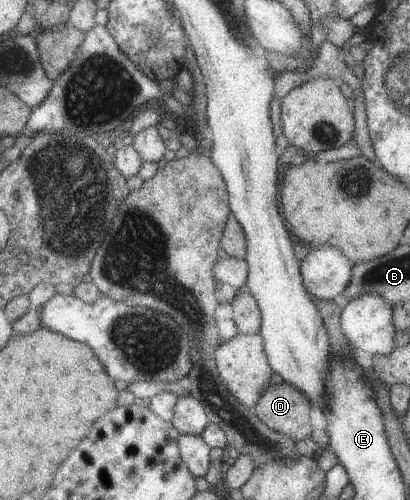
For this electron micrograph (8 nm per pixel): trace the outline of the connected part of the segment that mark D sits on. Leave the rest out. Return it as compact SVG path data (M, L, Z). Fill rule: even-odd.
M283 381L278 384L270 384L255 403L253 410L267 428L284 434L291 440L304 440L305 437L310 436L312 431L310 429L310 407L312 407L311 401L305 398L303 393Z

